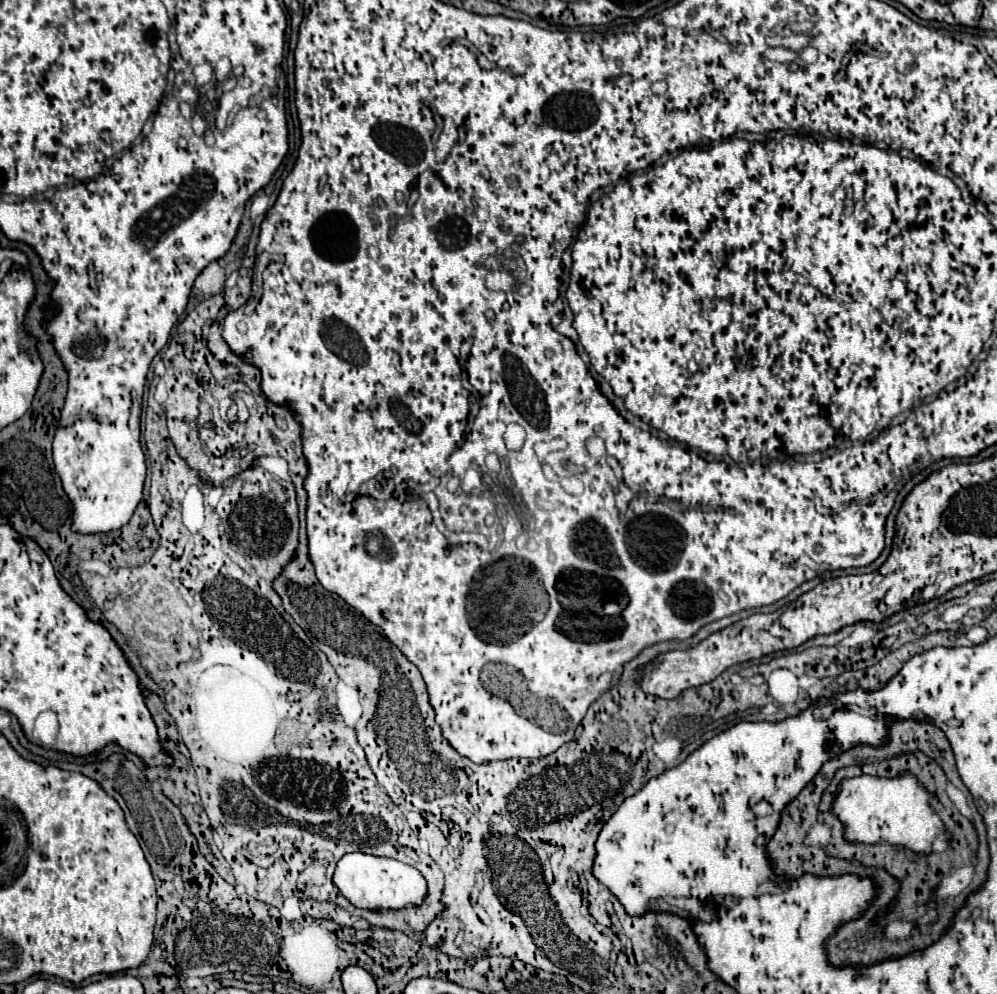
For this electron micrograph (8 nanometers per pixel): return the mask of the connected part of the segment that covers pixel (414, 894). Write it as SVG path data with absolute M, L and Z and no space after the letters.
M349 853L339 859L333 883L353 905L363 909L401 909L407 905L419 905L427 891L423 875L411 865L365 853Z

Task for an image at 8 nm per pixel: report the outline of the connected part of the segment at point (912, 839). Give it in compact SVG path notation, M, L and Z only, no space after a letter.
M909 773L895 779L879 777L853 777L845 779L833 803L833 813L845 825L845 839L859 843L893 843L905 845L915 853L929 853L935 837L949 839L943 833L939 815L929 805L927 791Z

